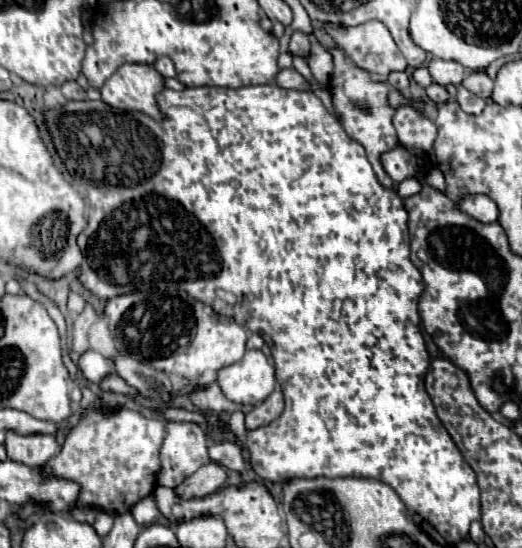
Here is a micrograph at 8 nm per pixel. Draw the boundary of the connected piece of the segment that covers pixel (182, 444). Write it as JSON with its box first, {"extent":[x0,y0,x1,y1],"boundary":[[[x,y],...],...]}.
{"extent":[159,422,209,488],"boundary":[[[169,422],[161,448],[159,484],[177,488],[199,466],[209,462],[207,436],[197,424]]]}

